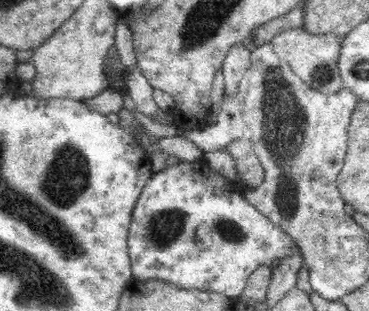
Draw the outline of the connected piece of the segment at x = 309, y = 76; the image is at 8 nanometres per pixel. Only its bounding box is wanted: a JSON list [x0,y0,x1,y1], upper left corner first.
[272,27,344,94]

